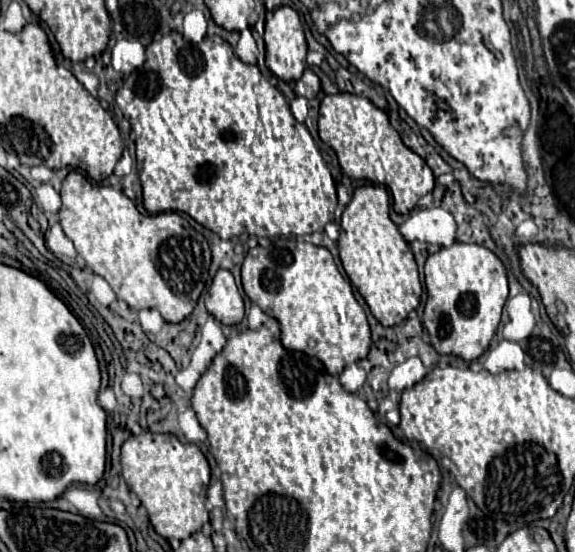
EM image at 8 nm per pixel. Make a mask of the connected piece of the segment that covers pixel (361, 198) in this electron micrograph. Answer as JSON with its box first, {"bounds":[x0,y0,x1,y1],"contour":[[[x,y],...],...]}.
{"bounds":[338,185,422,327],"contour":[[[380,185],[356,187],[352,193],[352,201],[346,205],[346,209],[342,213],[340,237],[338,237],[340,259],[350,283],[360,291],[360,295],[364,297],[364,301],[368,303],[370,311],[372,311],[372,315],[384,327],[402,323],[408,317],[408,313],[418,307],[420,295],[422,295],[422,285],[420,285],[418,267],[416,267],[412,249],[410,249],[408,241],[404,241],[404,237],[400,235],[398,227],[392,223],[388,211],[390,211],[390,199],[388,199],[388,191],[384,187],[380,187]]]}

